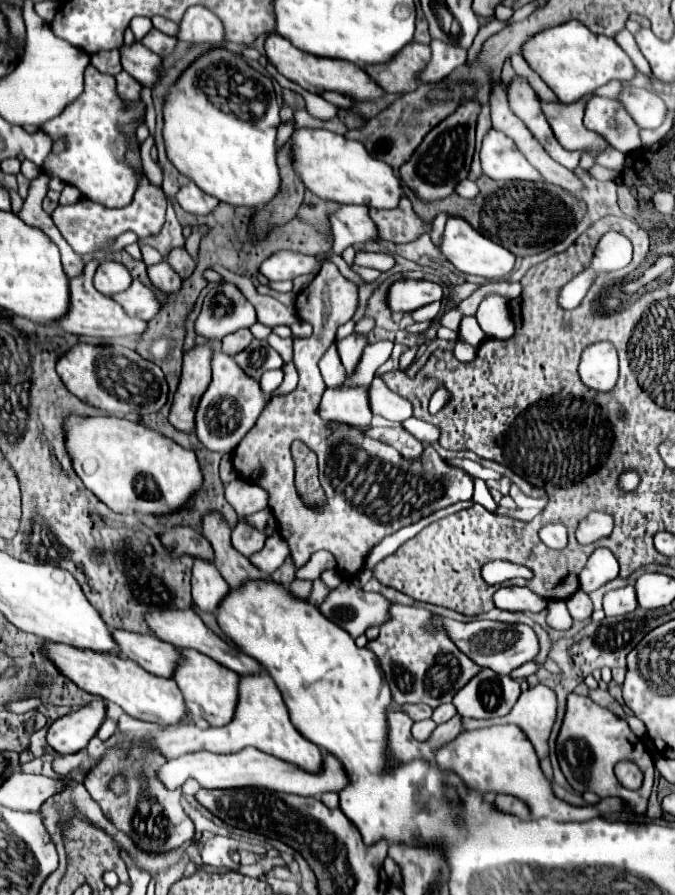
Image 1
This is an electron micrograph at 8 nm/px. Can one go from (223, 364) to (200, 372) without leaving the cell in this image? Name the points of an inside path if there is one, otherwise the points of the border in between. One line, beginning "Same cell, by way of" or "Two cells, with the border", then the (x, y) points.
Two cells, with the border (196, 431), (195, 414), (200, 399), (212, 380), (211, 358), (213, 348), (216, 346)

